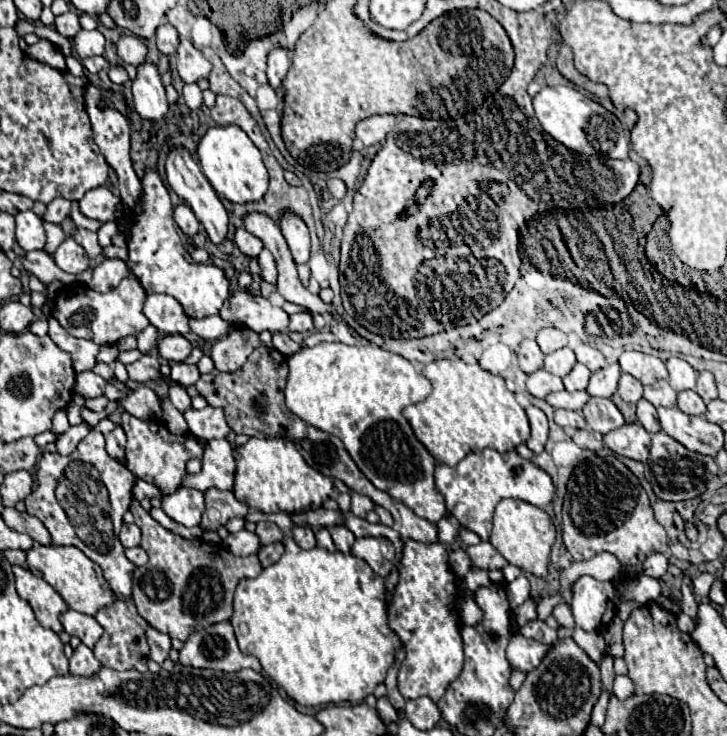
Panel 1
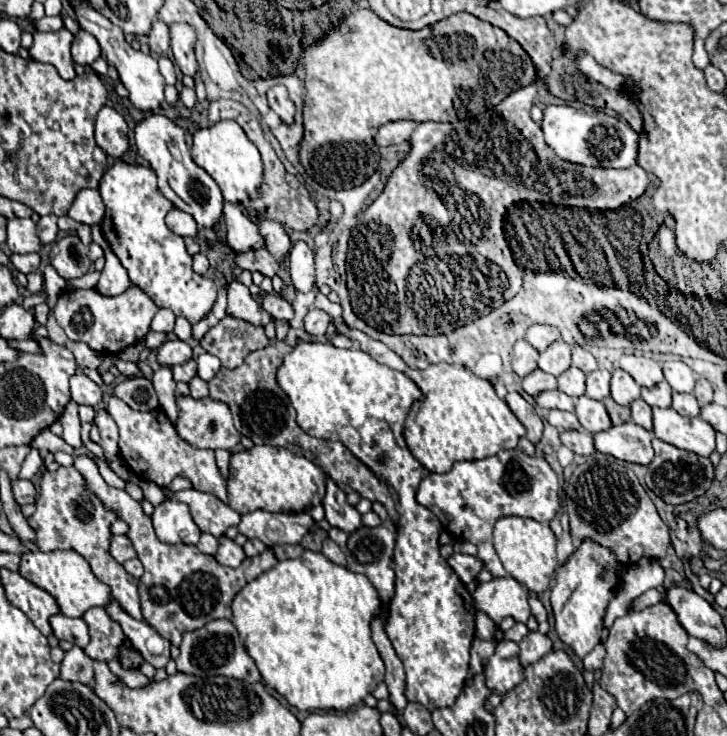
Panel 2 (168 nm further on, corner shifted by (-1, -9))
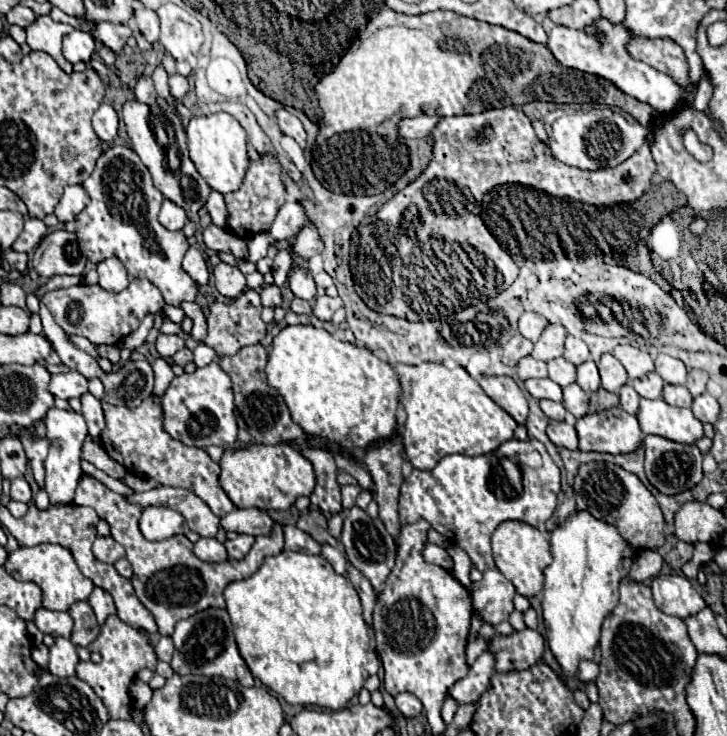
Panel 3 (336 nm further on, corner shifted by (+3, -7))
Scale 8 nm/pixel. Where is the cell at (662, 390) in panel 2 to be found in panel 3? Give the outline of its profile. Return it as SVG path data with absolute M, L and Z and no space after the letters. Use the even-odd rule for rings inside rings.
M648 373L646 377L642 379L636 379L632 383L632 387L636 389L636 393L640 397L646 397L646 399L658 399L662 397L662 387L664 387L664 381L658 373Z

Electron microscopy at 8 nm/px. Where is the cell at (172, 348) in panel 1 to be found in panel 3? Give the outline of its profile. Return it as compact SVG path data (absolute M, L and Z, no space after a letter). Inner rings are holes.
M160 335L156 339L156 349L158 349L160 357L170 359L176 351L184 349L184 339L178 337L178 335Z

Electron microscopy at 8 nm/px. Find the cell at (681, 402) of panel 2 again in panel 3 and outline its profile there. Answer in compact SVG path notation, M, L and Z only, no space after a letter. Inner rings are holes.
M666 385L664 387L664 401L668 405L674 405L674 407L690 407L692 405L692 395L682 385Z

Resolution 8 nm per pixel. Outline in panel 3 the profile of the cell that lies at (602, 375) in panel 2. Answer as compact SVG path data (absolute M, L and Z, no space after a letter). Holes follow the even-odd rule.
M586 361L578 367L578 377L576 377L576 383L586 391L586 393L592 393L592 391L598 391L600 389L600 375L598 375L598 367L594 361Z

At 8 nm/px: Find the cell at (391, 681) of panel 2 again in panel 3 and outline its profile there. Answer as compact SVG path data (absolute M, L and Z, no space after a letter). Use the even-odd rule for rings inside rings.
M350 563L346 565L346 571L348 571L348 579L352 581L352 585L356 587L358 595L360 595L360 601L362 601L362 609L364 609L364 621L368 627L372 627L372 611L374 611L374 605L376 605L376 591L374 587L368 583L368 579L358 573Z

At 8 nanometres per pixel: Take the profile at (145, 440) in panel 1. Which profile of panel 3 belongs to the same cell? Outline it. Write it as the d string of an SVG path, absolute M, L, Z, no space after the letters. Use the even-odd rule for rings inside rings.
M152 395L152 397L144 399L140 407L134 407L134 409L116 407L116 405L108 405L108 403L102 403L102 407L104 407L104 415L106 415L106 429L102 433L102 447L106 449L106 453L112 459L122 463L128 471L138 473L138 475L148 475L162 485L192 489L220 517L234 511L234 503L222 491L220 481L218 481L220 479L220 465L214 463L204 449L188 447L188 445L172 439L164 431L160 397ZM198 467L200 467L200 483L196 483Z

